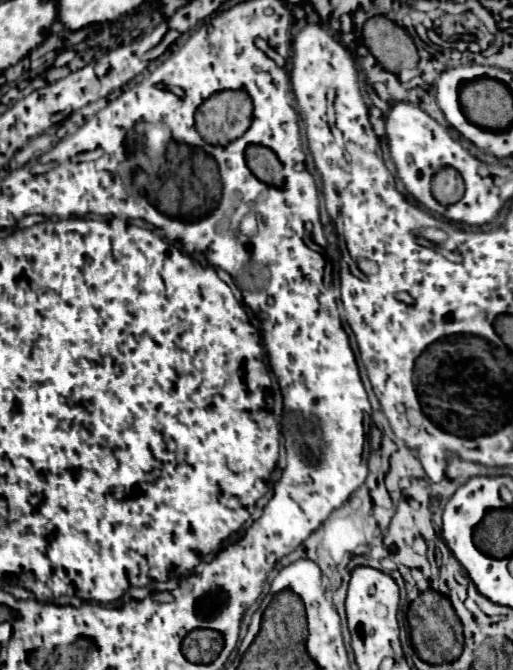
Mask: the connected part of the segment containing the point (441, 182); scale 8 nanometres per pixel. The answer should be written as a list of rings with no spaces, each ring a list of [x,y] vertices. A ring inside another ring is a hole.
[[[444,168],[442,172],[444,172],[444,174],[436,174],[434,180],[432,180],[432,194],[434,194],[436,200],[442,202],[442,204],[456,202],[456,200],[460,198],[460,192],[462,192],[462,182],[458,182],[458,174],[456,174],[456,170],[452,170],[452,168],[450,168],[450,170]],[[450,176],[454,176],[456,182],[448,182],[448,180],[444,180],[444,178],[450,178]]]

